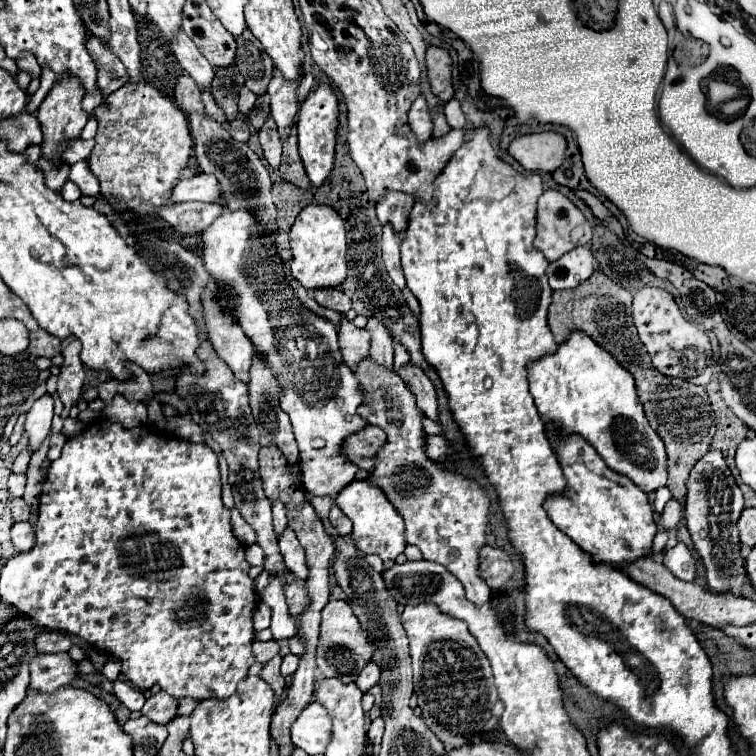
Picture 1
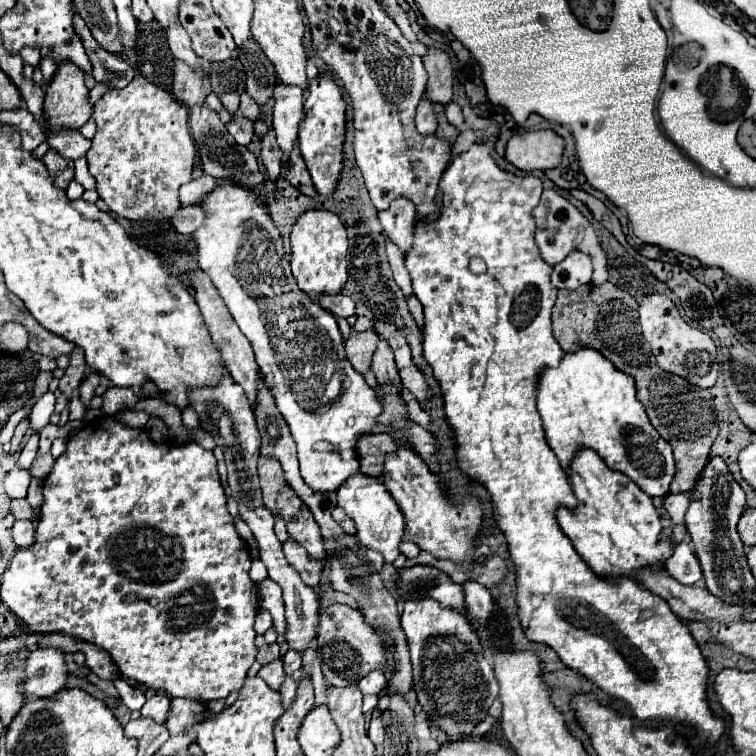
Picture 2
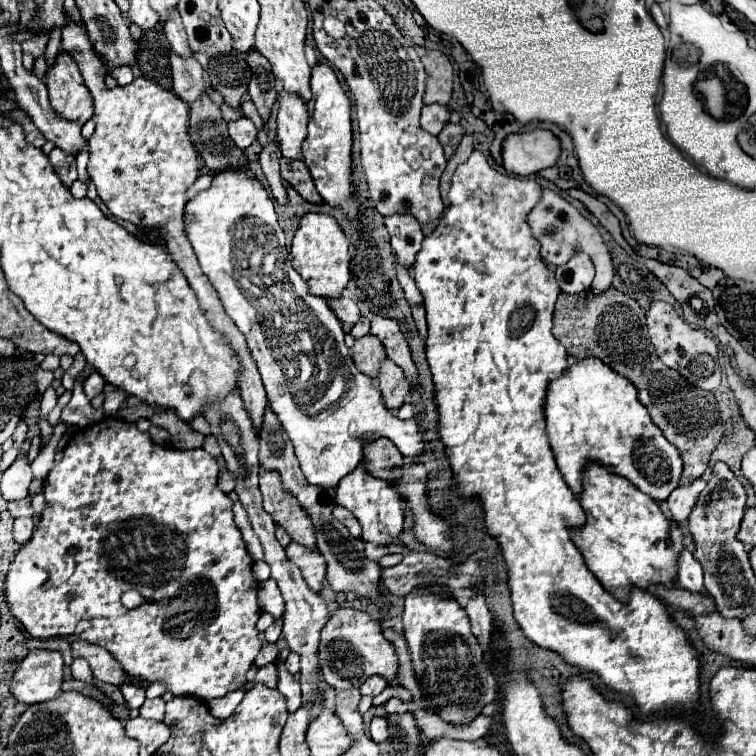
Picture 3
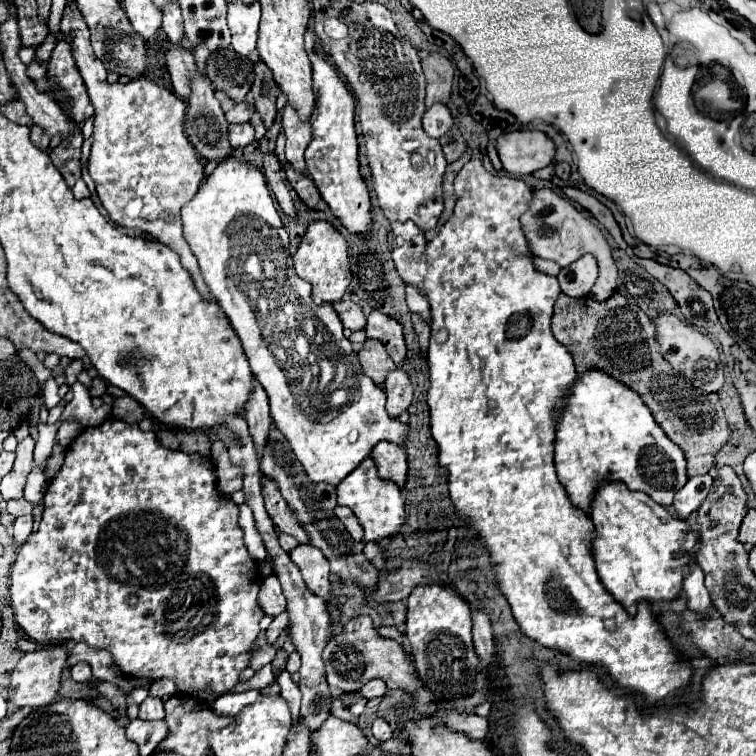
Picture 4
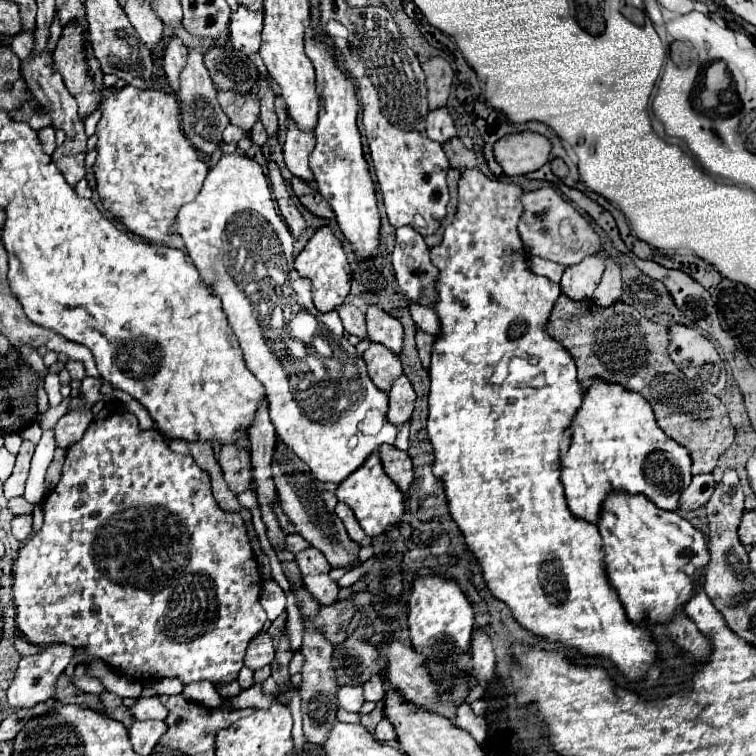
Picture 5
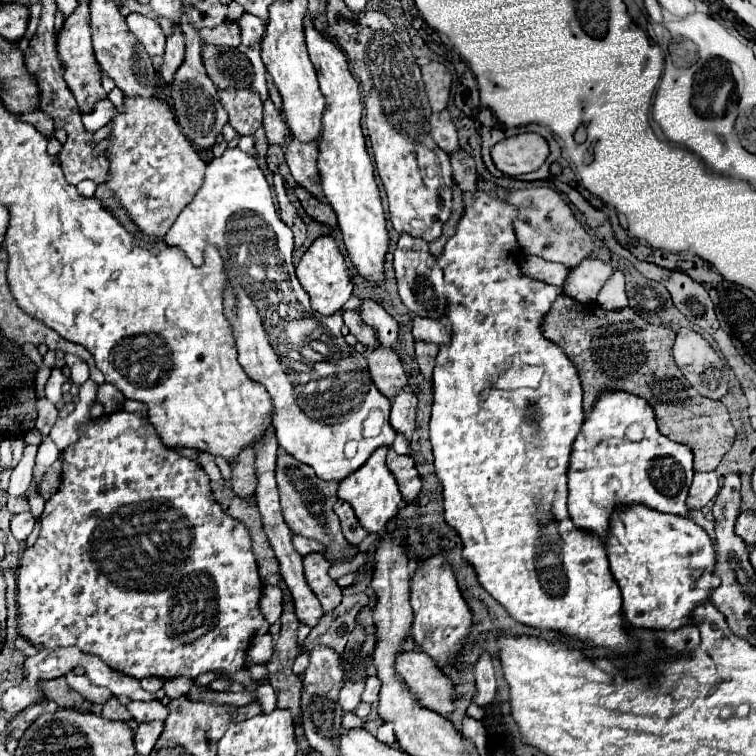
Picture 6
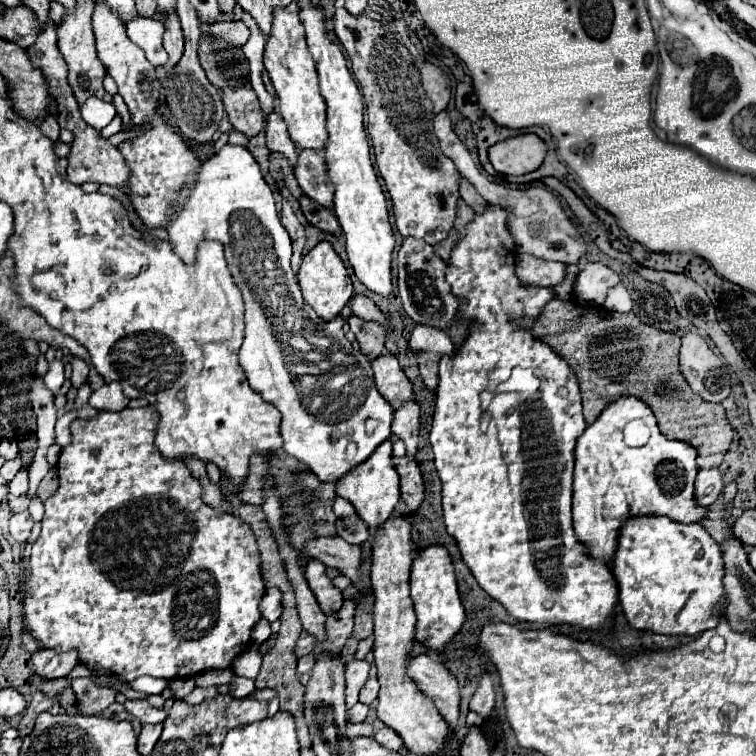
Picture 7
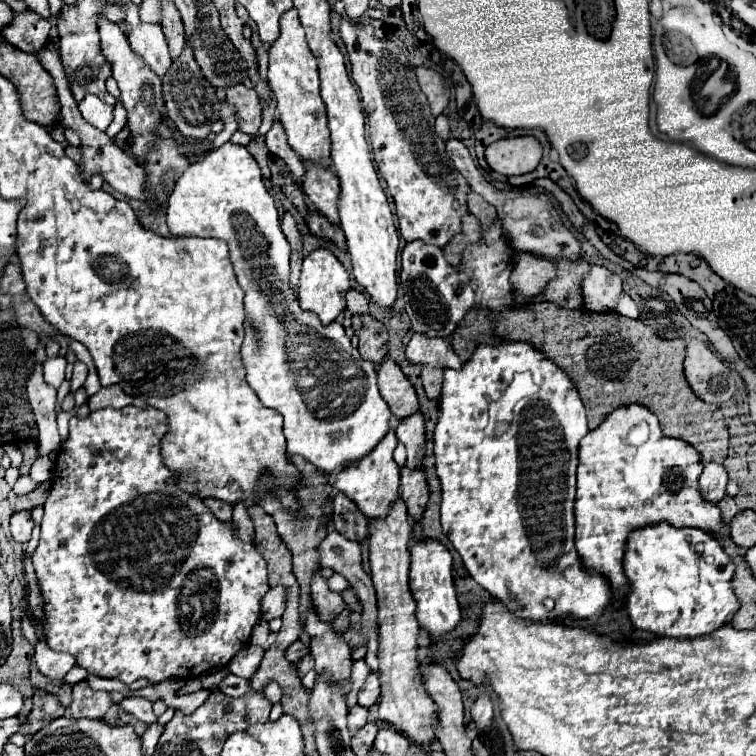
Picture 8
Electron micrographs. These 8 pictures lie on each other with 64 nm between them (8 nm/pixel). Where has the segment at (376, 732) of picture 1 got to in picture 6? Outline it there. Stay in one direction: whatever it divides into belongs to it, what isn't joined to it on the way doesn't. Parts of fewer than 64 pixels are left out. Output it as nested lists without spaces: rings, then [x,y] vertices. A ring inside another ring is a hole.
[[[384,722],[380,728],[378,728],[378,734],[376,734],[376,738],[380,740],[380,742],[384,742],[384,744],[388,744],[388,746],[392,746],[394,742],[396,742],[396,736],[394,736],[394,730],[392,730],[392,726],[388,724],[388,722]]]

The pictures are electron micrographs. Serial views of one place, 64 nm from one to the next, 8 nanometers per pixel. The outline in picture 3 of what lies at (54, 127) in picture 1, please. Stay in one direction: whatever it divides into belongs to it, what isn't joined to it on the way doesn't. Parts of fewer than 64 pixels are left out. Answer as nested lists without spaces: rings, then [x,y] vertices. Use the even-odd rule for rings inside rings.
[[[64,50],[58,52],[54,64],[46,72],[46,86],[50,94],[52,108],[66,120],[84,124],[92,118],[94,106],[90,92],[82,82],[82,74],[78,74],[78,66]]]

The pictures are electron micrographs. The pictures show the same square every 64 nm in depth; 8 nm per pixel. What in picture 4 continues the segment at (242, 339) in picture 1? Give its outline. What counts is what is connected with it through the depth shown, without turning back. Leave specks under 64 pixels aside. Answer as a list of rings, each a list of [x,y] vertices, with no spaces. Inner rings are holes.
[[[70,2],[66,6],[60,30],[66,32],[64,36],[70,36],[76,64],[96,110],[94,146],[88,160],[88,170],[96,182],[96,192],[102,206],[106,208],[114,224],[146,232],[154,240],[178,252],[182,264],[192,274],[200,294],[206,300],[214,300],[198,270],[198,262],[182,234],[180,210],[196,196],[204,178],[204,164],[198,160],[194,146],[184,134],[184,100],[144,78],[128,84],[108,84],[104,64],[92,52],[88,26],[76,2]],[[254,378],[254,394],[250,396],[244,418],[248,422],[248,430],[250,430],[252,442],[256,446],[256,454],[258,454],[258,458],[262,458],[264,448],[268,444],[268,432],[270,432],[272,420],[270,420],[270,412],[268,412],[268,396],[256,378]]]

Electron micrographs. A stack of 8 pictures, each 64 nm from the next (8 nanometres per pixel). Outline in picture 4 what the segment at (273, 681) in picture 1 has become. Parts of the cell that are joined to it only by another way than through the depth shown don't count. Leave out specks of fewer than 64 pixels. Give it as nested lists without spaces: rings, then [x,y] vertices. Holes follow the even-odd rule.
[[[268,664],[268,666],[264,666],[262,670],[258,670],[258,672],[252,676],[252,680],[246,682],[246,688],[256,688],[256,690],[260,690],[260,688],[268,686],[272,680],[274,680],[274,674],[272,674],[272,668],[270,668],[270,664]]]

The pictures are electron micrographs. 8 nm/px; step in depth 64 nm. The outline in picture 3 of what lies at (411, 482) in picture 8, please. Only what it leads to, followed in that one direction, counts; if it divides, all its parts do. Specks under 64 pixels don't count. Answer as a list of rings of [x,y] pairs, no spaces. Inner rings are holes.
[[[380,438],[380,440],[366,444],[364,458],[366,458],[368,472],[372,476],[382,478],[382,480],[390,480],[390,482],[396,480],[394,468],[404,466],[404,456],[388,438]]]

